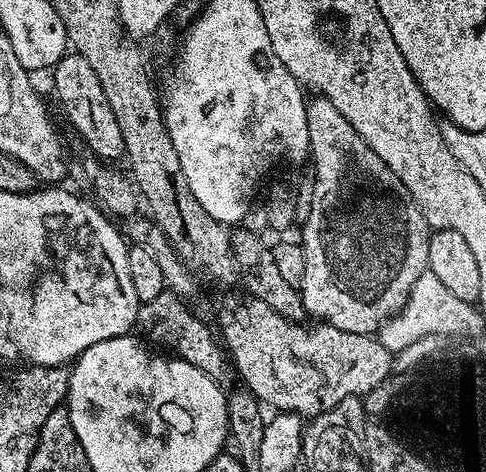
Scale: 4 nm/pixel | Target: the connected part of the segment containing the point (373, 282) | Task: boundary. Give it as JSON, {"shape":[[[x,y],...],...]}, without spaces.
{"shape":[[[310,97],[306,114],[315,192],[312,193],[311,214],[299,230],[299,244],[305,249],[307,260],[299,287],[305,313],[310,319],[317,318],[313,320],[343,328],[343,332],[372,335],[405,306],[415,280],[429,269],[427,244],[431,230],[425,225],[421,209],[406,195],[395,172],[375,156],[363,136],[347,124],[329,98]]]}

